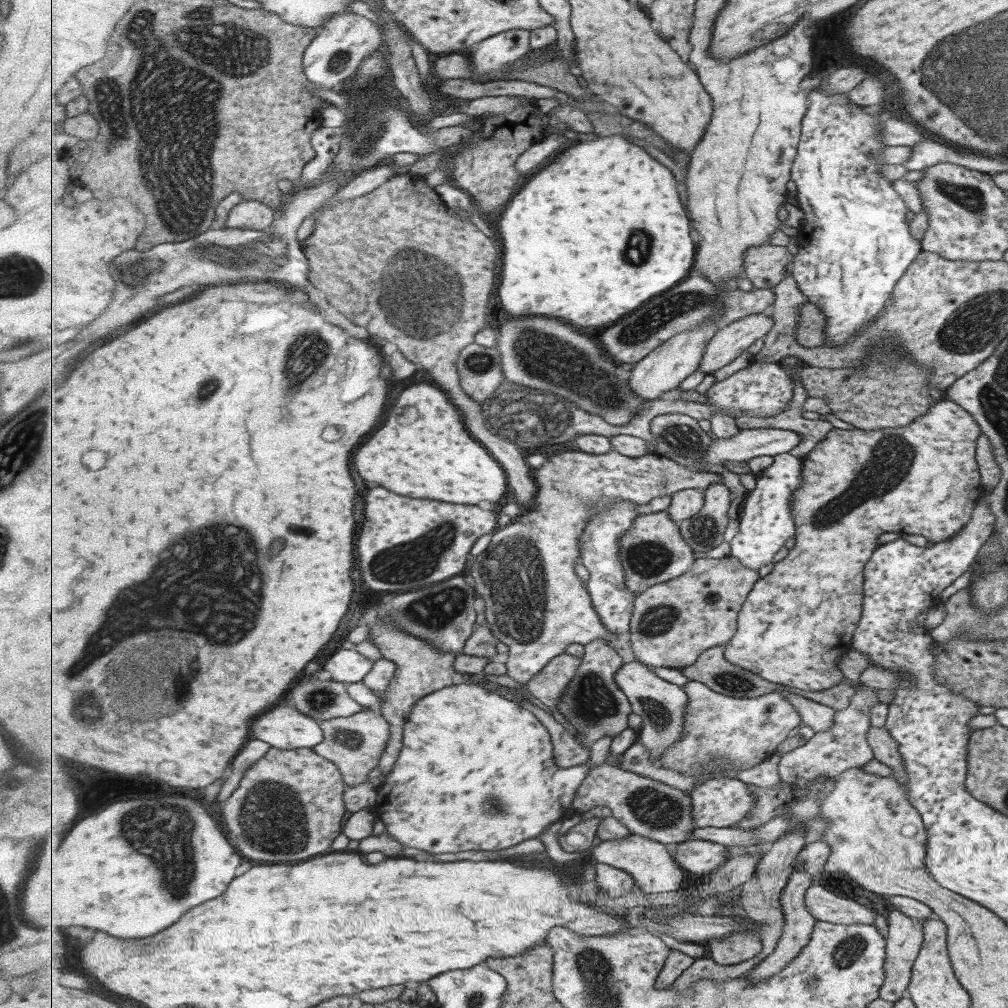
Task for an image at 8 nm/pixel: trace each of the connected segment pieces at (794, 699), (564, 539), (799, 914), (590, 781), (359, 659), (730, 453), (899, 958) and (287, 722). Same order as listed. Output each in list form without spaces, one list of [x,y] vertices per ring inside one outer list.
[[[781,688],[777,690],[789,697],[789,701],[800,710],[801,718],[804,719],[804,724],[812,728],[814,732],[823,732],[829,730],[833,724],[833,709],[831,707],[816,703],[812,700],[804,698],[803,696],[791,693],[791,690]]]
[[[612,450],[607,454],[589,454],[585,451],[567,451],[557,456],[550,456],[546,460],[541,468],[535,470],[534,480],[538,485],[539,497],[538,506],[534,506],[533,509],[523,511],[523,514],[519,518],[515,519],[515,522],[509,524],[508,526],[503,526],[495,530],[492,535],[491,542],[487,549],[473,558],[471,564],[472,575],[475,579],[475,588],[478,594],[482,597],[486,608],[486,622],[487,626],[490,628],[493,636],[495,636],[500,642],[506,644],[509,648],[508,654],[504,658],[507,663],[507,676],[519,682],[522,685],[529,684],[529,681],[533,680],[533,677],[537,676],[548,664],[560,654],[567,653],[576,655],[577,658],[583,658],[585,656],[585,645],[589,642],[596,641],[597,638],[605,640],[609,646],[617,648],[615,642],[619,640],[617,633],[611,633],[608,627],[602,622],[601,616],[597,613],[597,609],[593,604],[592,595],[589,589],[586,587],[586,583],[581,581],[581,578],[577,576],[575,572],[575,566],[581,563],[580,558],[580,547],[579,542],[581,541],[581,535],[585,533],[585,528],[588,526],[588,518],[590,518],[590,510],[597,512],[603,512],[610,509],[610,506],[617,502],[619,499],[625,499],[626,502],[635,502],[638,505],[646,505],[651,503],[655,498],[667,497],[670,495],[675,495],[677,492],[688,490],[689,488],[695,488],[699,490],[707,490],[709,487],[713,487],[713,484],[723,484],[725,478],[719,473],[709,472],[709,471],[695,471],[691,467],[685,466],[685,464],[679,464],[677,460],[672,460],[665,455],[659,455],[657,453],[651,453],[649,455],[641,456],[639,458],[633,458],[629,455],[621,454],[620,451]]]
[[[801,865],[799,869],[795,869],[794,873],[790,876],[789,884],[782,892],[782,906],[783,912],[785,912],[784,936],[781,937],[773,954],[765,958],[752,972],[747,974],[747,978],[752,984],[762,982],[762,980],[768,980],[768,978],[772,978],[772,976],[778,974],[785,966],[788,966],[793,959],[801,953],[803,947],[809,943],[809,937],[815,920],[813,916],[809,914],[809,908],[807,902],[805,902],[805,895],[809,890],[809,886],[813,883],[814,876],[809,874],[809,871],[805,869],[805,865]]]
[[[618,763],[593,767],[589,771],[589,777],[577,790],[573,806],[578,812],[587,812],[599,805],[607,806],[615,818],[618,818],[634,834],[656,839],[657,842],[663,842],[669,847],[691,841],[691,836],[698,827],[693,815],[691,793],[651,777],[625,770]]]
[[[357,649],[337,650],[326,662],[324,669],[330,672],[331,679],[339,682],[361,682],[372,672],[375,661],[365,657]]]
[[[753,428],[739,430],[731,438],[717,438],[707,450],[709,456],[699,458],[701,462],[710,462],[725,466],[727,461],[747,462],[755,456],[777,456],[791,452],[803,442],[801,435],[793,430],[779,428]]]
[[[893,908],[887,914],[887,938],[885,938],[884,982],[880,987],[878,998],[884,1002],[895,1003],[907,995],[910,971],[922,943],[921,922],[909,918]]]
[[[287,704],[261,714],[253,724],[253,736],[283,750],[313,749],[325,738],[317,718]]]

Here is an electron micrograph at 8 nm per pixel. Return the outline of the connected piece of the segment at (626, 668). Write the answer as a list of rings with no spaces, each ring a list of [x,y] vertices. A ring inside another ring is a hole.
[[[627,659],[620,672],[616,674],[617,684],[625,691],[632,702],[633,712],[642,719],[637,733],[637,741],[647,746],[649,760],[657,767],[664,767],[662,757],[665,752],[675,746],[685,734],[685,716],[687,716],[689,695],[682,686],[667,682],[661,678],[653,666],[638,659]]]

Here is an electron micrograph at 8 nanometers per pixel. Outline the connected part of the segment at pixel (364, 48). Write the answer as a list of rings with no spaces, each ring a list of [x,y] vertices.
[[[359,14],[338,15],[331,21],[328,21],[326,25],[322,26],[317,32],[317,38],[309,41],[309,46],[305,53],[304,72],[309,82],[317,84],[320,89],[339,89],[340,84],[343,84],[347,78],[351,79],[356,75],[363,59],[365,59],[369,53],[373,53],[375,49],[382,48],[383,46],[383,41],[381,41],[381,36],[376,26],[367,20],[367,18],[359,16]]]

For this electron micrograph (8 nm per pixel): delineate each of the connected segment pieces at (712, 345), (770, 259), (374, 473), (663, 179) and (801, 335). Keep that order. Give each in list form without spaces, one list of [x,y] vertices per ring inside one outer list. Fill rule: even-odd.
[[[766,311],[749,315],[725,328],[720,328],[709,342],[699,370],[704,374],[711,374],[731,364],[735,358],[747,352],[757,340],[765,339],[775,323],[776,320],[771,317],[770,311]]]
[[[765,244],[753,246],[745,258],[745,275],[757,289],[772,289],[793,275],[796,255],[787,247]]]
[[[417,384],[403,390],[389,412],[385,426],[377,434],[373,434],[371,440],[361,446],[361,450],[357,450],[355,466],[365,480],[373,480],[379,486],[385,486],[401,496],[431,498],[453,504],[477,505],[479,502],[489,501],[494,506],[499,506],[499,500],[505,496],[507,488],[510,488],[507,486],[506,472],[499,466],[499,462],[465,430],[463,414],[459,412],[459,408],[443,390],[431,384]]]
[[[621,134],[596,140],[585,139],[573,148],[565,149],[545,169],[533,175],[530,181],[505,205],[505,210],[498,223],[498,230],[502,238],[504,253],[501,285],[498,287],[497,298],[500,300],[501,306],[509,314],[515,314],[515,317],[521,316],[521,314],[543,314],[543,316],[563,318],[563,320],[567,320],[575,326],[583,326],[583,328],[605,326],[607,329],[635,312],[639,306],[643,306],[651,298],[677,286],[683,278],[688,278],[693,265],[696,264],[693,260],[695,260],[697,244],[691,236],[691,222],[689,222],[685,206],[681,202],[675,174],[667,166],[657,162],[653,156],[649,156],[645,152],[645,148],[633,144],[631,140],[626,140],[626,137]]]
[[[811,303],[801,308],[801,320],[797,328],[797,341],[807,348],[827,347],[825,343],[825,315],[820,307]]]

